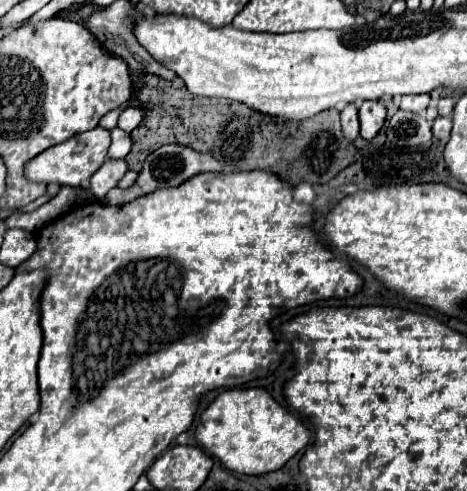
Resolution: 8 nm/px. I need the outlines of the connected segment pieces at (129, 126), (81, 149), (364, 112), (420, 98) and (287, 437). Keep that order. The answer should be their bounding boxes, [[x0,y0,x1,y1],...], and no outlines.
[[118,107,142,133],[24,127,110,185],[358,101,386,139],[400,93,430,113],[194,387,310,475]]

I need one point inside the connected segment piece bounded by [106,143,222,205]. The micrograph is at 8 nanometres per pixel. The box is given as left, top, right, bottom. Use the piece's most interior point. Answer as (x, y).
(170, 165)

